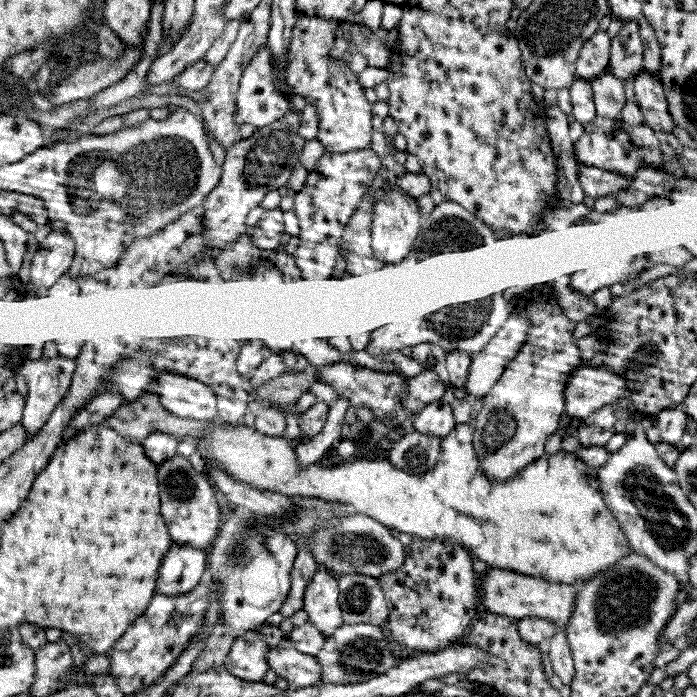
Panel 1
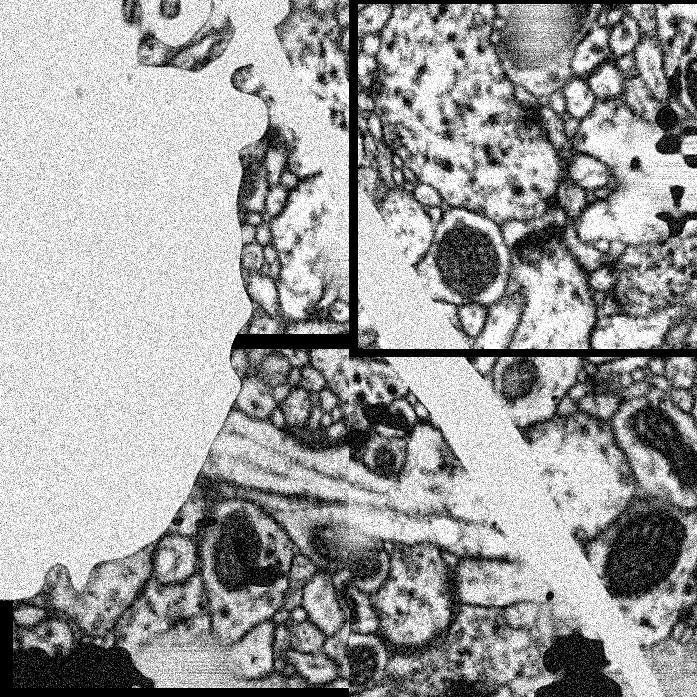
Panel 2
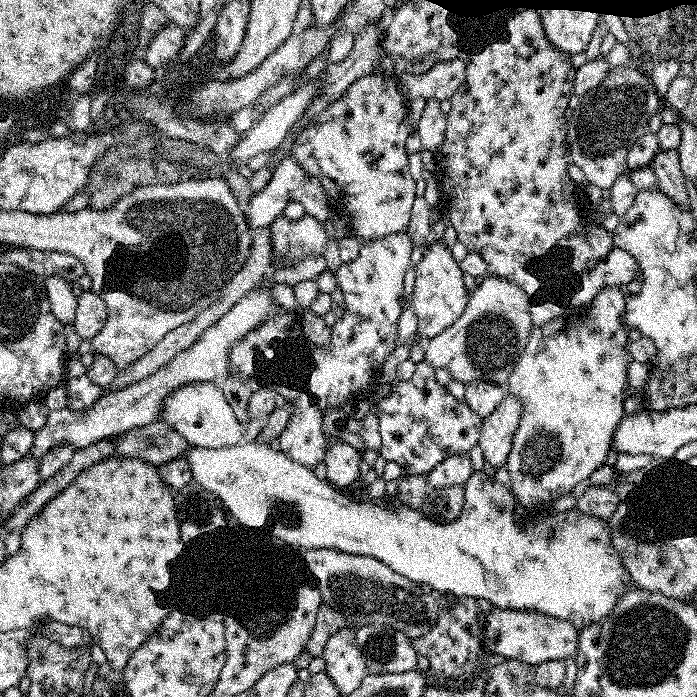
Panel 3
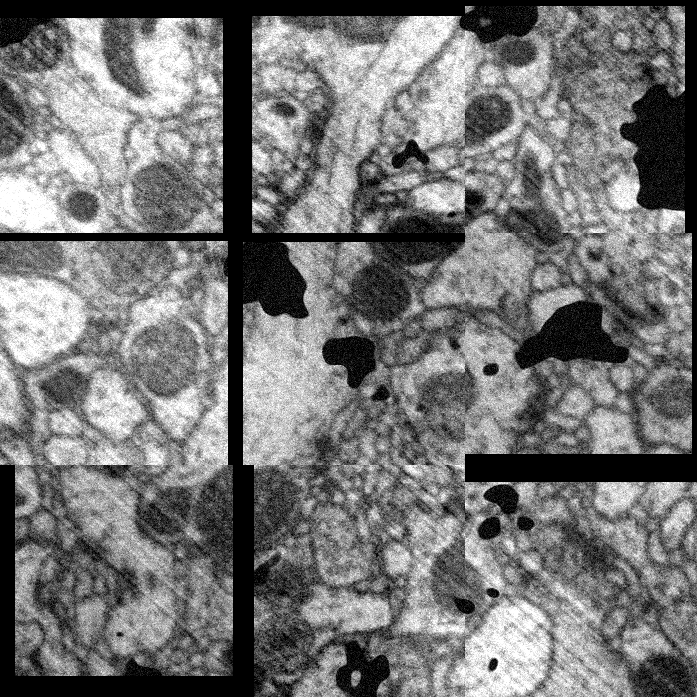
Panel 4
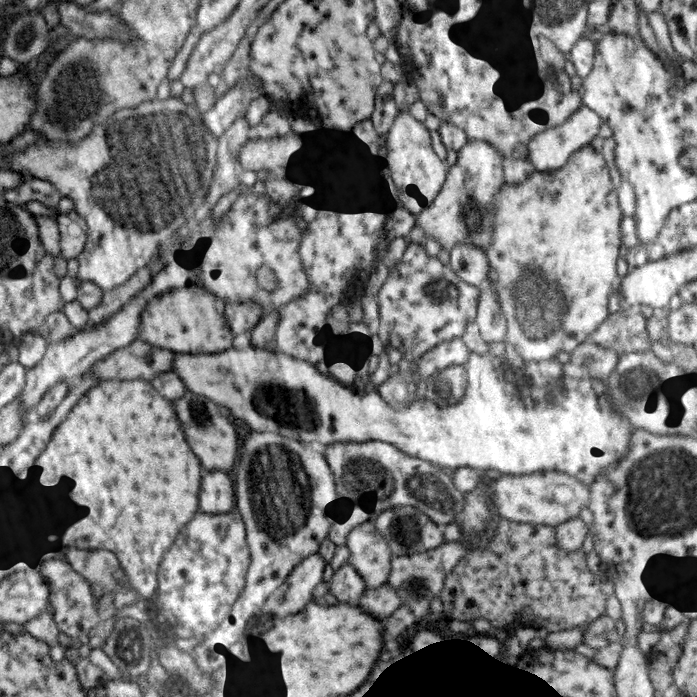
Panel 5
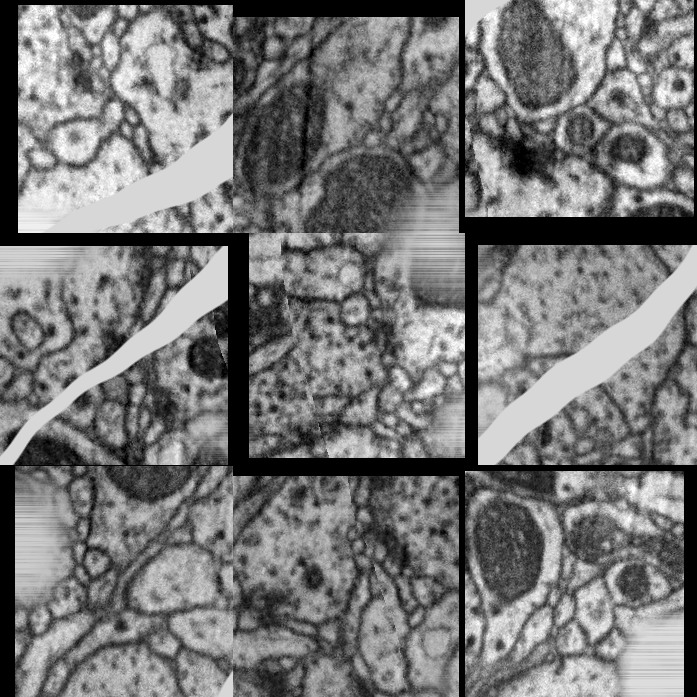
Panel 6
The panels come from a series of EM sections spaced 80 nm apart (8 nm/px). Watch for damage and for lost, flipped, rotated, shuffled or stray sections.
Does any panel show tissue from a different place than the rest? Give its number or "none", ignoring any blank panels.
4

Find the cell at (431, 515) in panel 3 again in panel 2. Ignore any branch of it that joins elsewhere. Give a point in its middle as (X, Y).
(382, 456)

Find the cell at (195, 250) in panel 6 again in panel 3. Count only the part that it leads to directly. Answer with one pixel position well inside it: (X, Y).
(483, 397)

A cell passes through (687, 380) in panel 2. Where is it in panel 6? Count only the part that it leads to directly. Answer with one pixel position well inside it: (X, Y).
(674, 89)

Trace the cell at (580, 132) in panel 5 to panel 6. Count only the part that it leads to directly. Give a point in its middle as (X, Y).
(74, 143)

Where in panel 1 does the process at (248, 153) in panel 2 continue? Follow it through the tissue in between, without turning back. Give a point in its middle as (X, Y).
(257, 103)

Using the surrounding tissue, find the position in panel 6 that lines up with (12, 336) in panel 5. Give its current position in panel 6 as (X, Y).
(20, 601)

